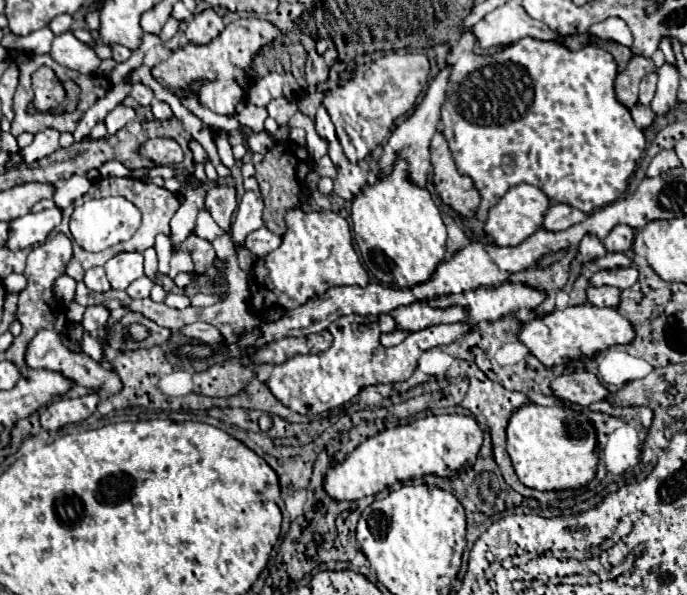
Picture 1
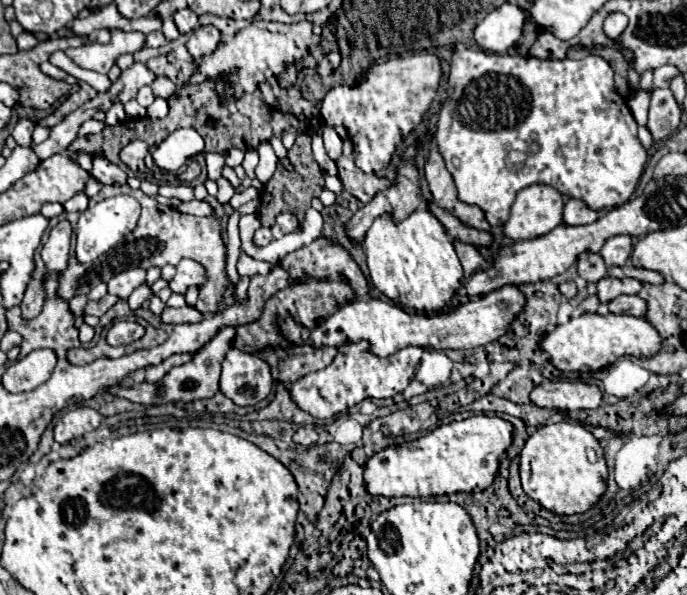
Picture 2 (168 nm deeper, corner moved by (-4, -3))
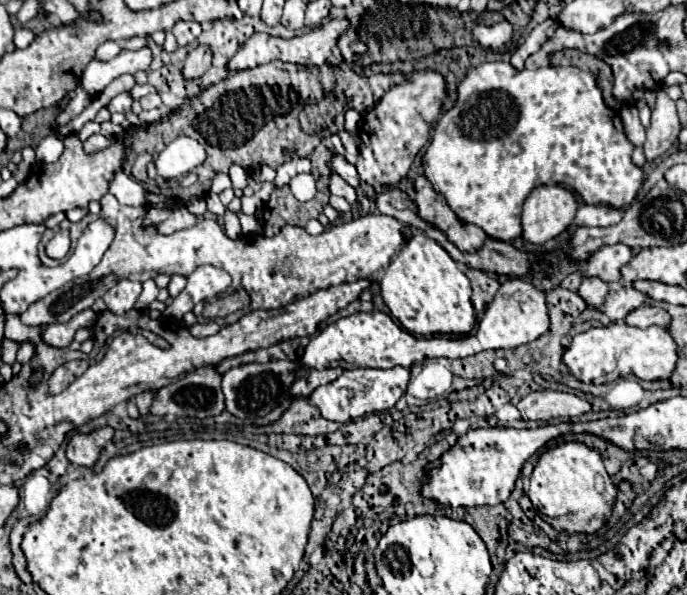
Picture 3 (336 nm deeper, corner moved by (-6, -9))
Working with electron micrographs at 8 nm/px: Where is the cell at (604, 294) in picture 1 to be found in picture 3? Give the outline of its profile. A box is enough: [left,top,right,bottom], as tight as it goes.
[624,305,670,327]

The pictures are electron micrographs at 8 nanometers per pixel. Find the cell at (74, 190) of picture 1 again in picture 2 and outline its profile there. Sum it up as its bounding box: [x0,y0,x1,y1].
[64,193,88,213]

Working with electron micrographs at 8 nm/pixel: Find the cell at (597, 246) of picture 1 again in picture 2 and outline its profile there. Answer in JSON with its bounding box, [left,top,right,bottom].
[578,253,608,283]

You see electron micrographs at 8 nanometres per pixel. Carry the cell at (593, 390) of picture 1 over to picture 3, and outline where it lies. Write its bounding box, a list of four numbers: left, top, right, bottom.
[518,391,592,421]

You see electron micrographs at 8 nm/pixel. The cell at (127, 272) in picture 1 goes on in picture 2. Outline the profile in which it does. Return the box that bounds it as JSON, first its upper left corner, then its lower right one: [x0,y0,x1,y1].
[108,269,146,299]

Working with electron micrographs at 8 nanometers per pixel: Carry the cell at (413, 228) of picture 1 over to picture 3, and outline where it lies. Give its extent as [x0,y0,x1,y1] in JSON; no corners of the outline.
[380,231,474,335]

